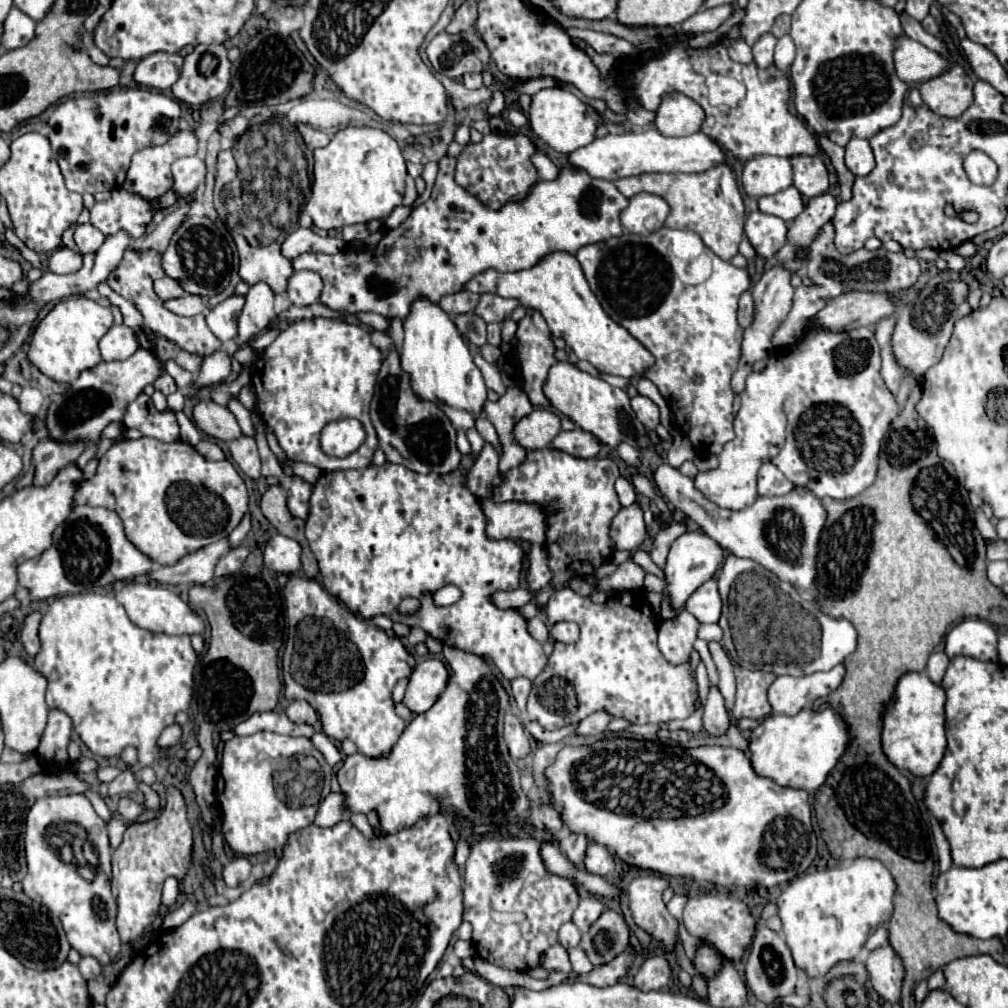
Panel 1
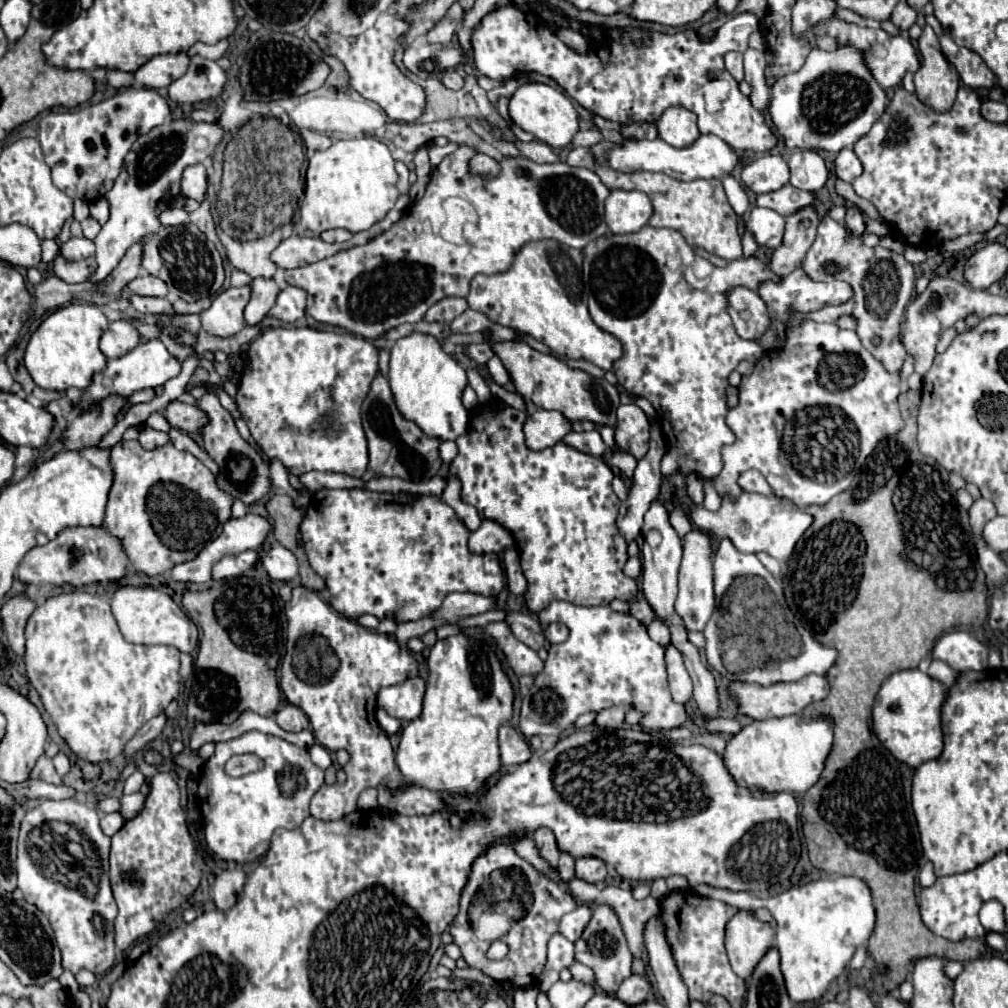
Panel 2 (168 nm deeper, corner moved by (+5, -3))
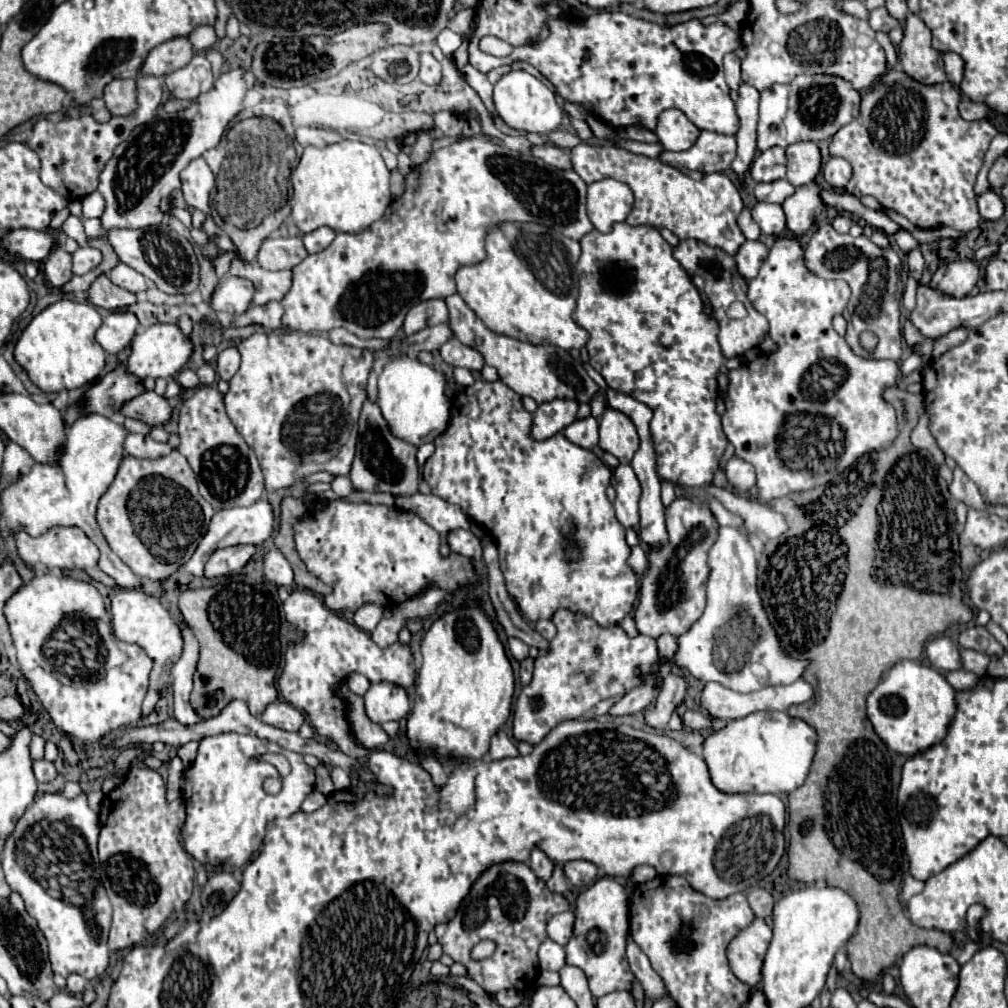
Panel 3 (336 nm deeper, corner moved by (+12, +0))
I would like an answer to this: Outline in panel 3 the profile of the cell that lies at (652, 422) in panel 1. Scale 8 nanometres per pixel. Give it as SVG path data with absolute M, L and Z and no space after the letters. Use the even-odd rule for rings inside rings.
M608 406L600 418L600 448L614 454L622 464L630 464L638 446L640 440L634 422L620 410Z

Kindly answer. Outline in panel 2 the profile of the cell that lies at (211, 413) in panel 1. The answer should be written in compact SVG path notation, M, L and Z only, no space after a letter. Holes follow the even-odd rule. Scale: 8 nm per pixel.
M169 401L163 409L163 417L167 423L175 429L181 429L185 433L195 433L205 425L205 417L201 417L201 409L197 405L187 405L181 401Z

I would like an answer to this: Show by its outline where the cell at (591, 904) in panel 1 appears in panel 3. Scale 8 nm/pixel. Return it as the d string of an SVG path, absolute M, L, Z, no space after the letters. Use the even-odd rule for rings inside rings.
M562 912L550 918L548 922L548 936L558 942L560 946L566 946L566 942L572 938L572 926L574 926L574 912Z

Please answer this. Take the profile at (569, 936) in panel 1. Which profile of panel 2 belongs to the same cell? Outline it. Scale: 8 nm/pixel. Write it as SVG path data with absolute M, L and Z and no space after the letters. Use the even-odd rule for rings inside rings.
M555 933L549 939L549 947L547 947L547 965L539 977L539 989L547 991L555 981L559 981L559 973L565 967L571 967L573 963L573 943L565 937L561 937L561 933Z

